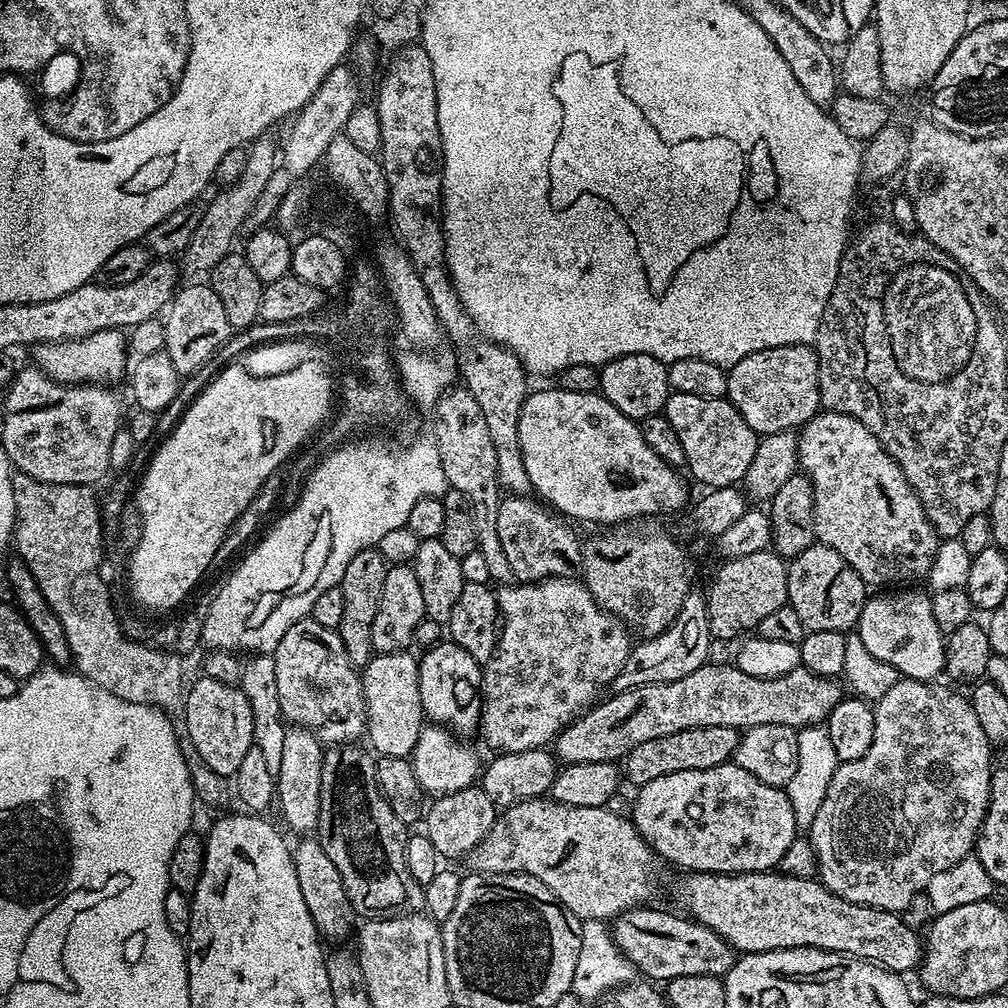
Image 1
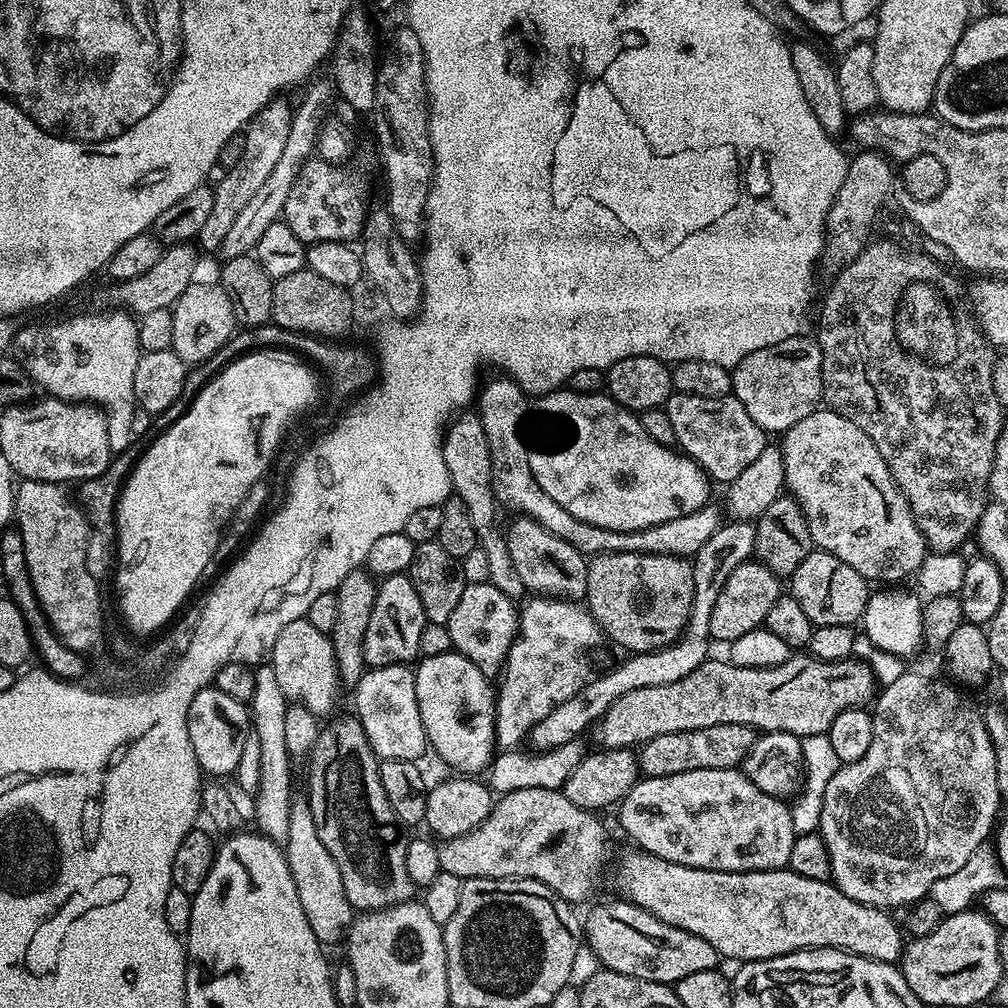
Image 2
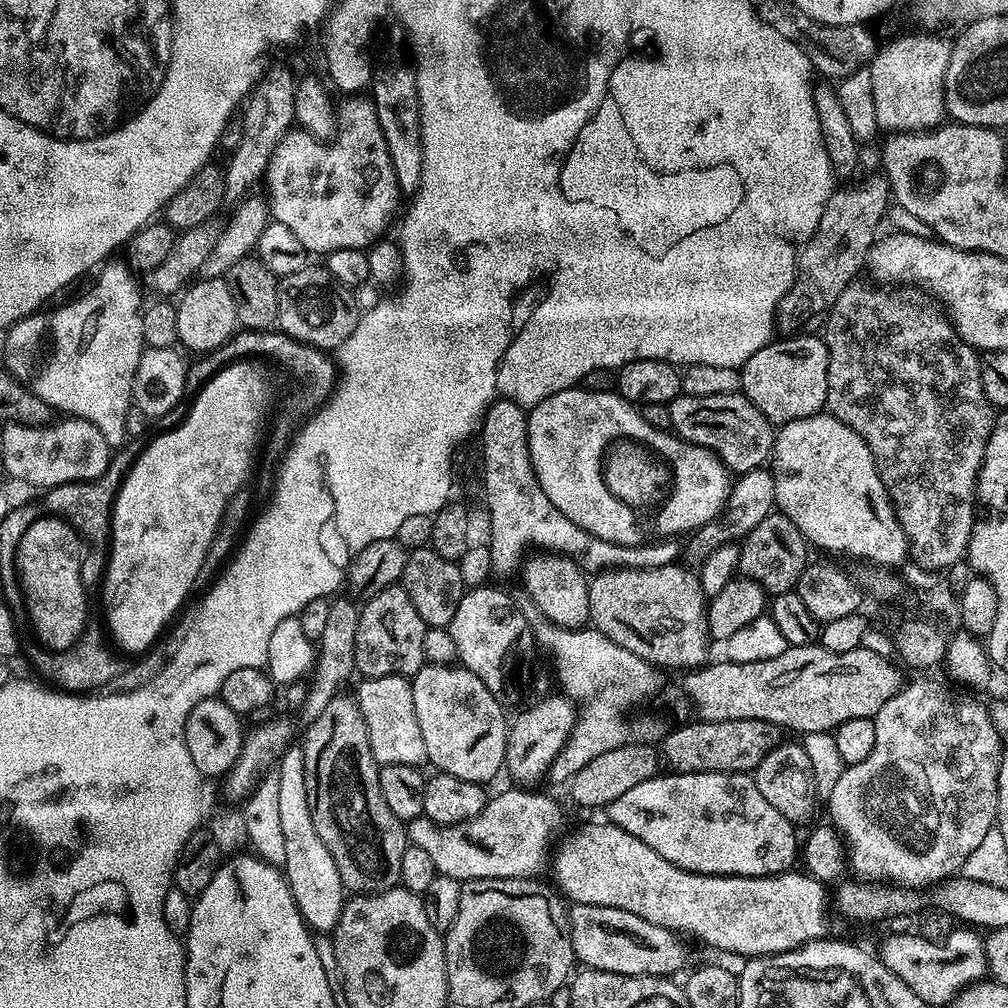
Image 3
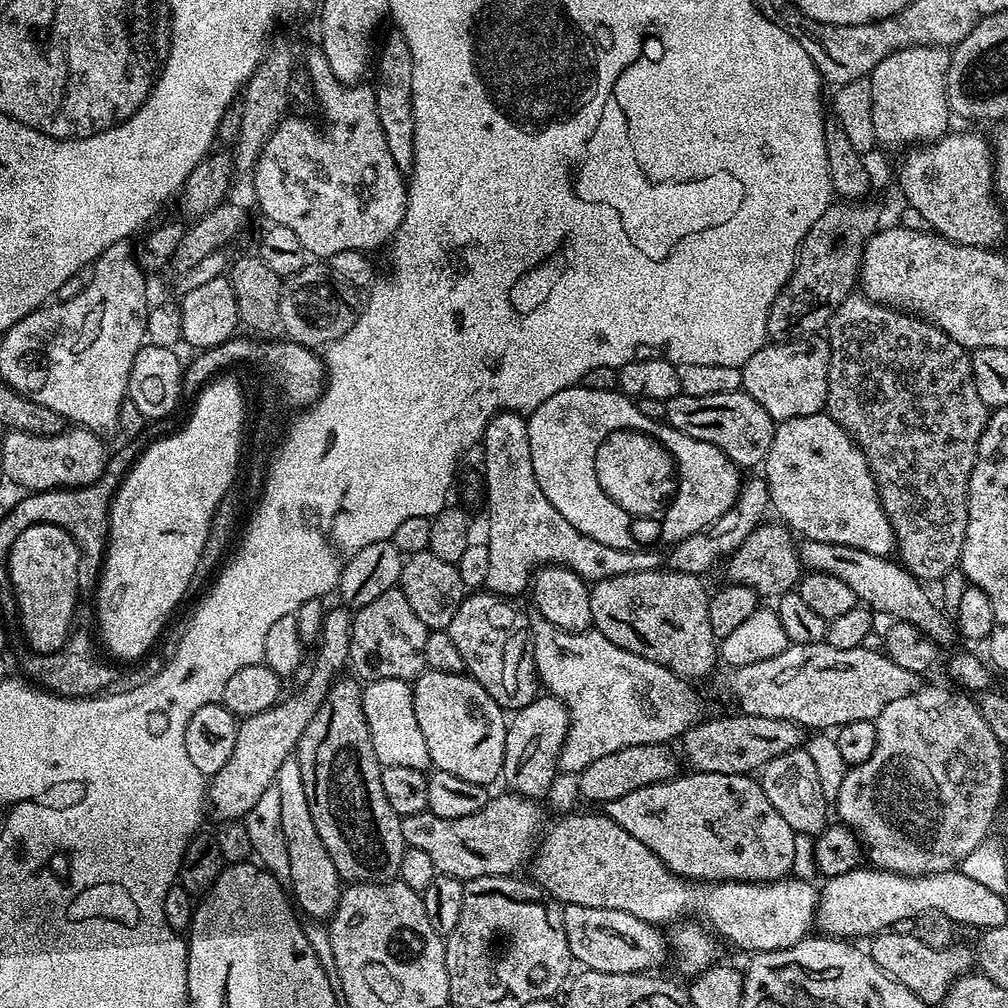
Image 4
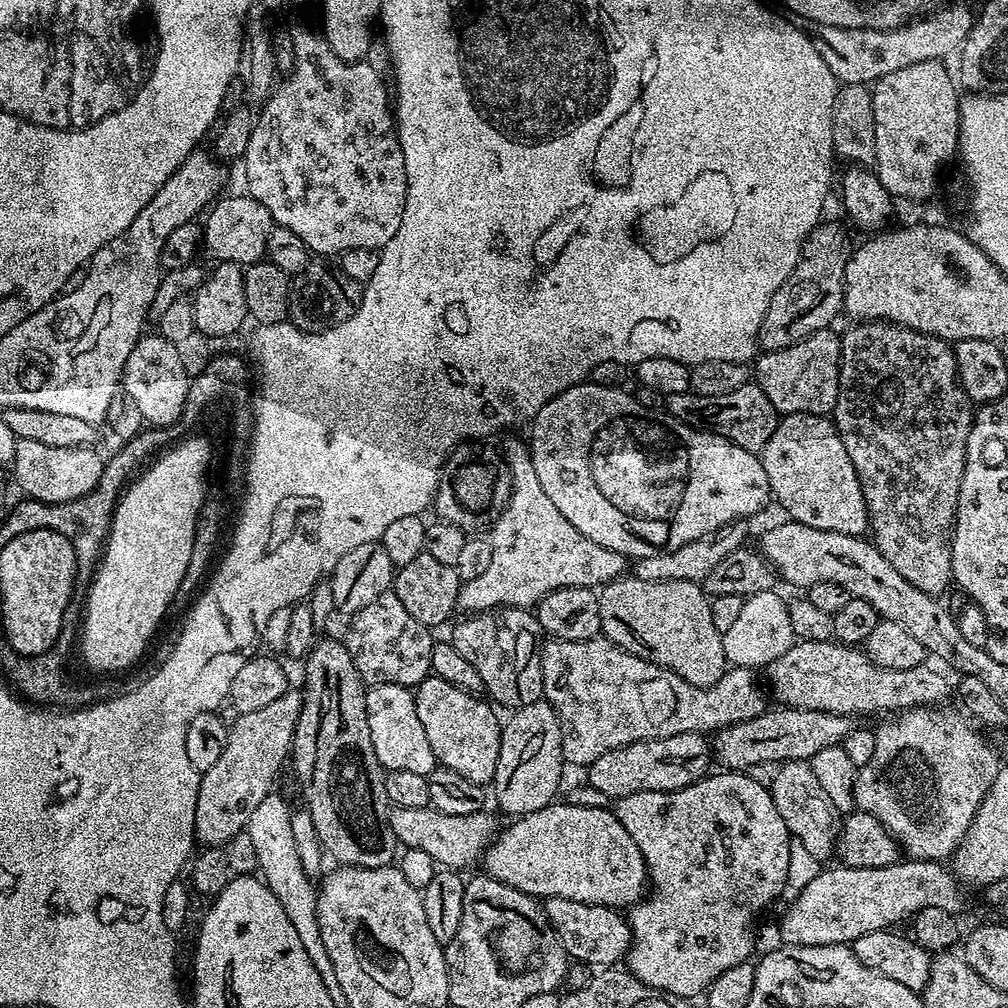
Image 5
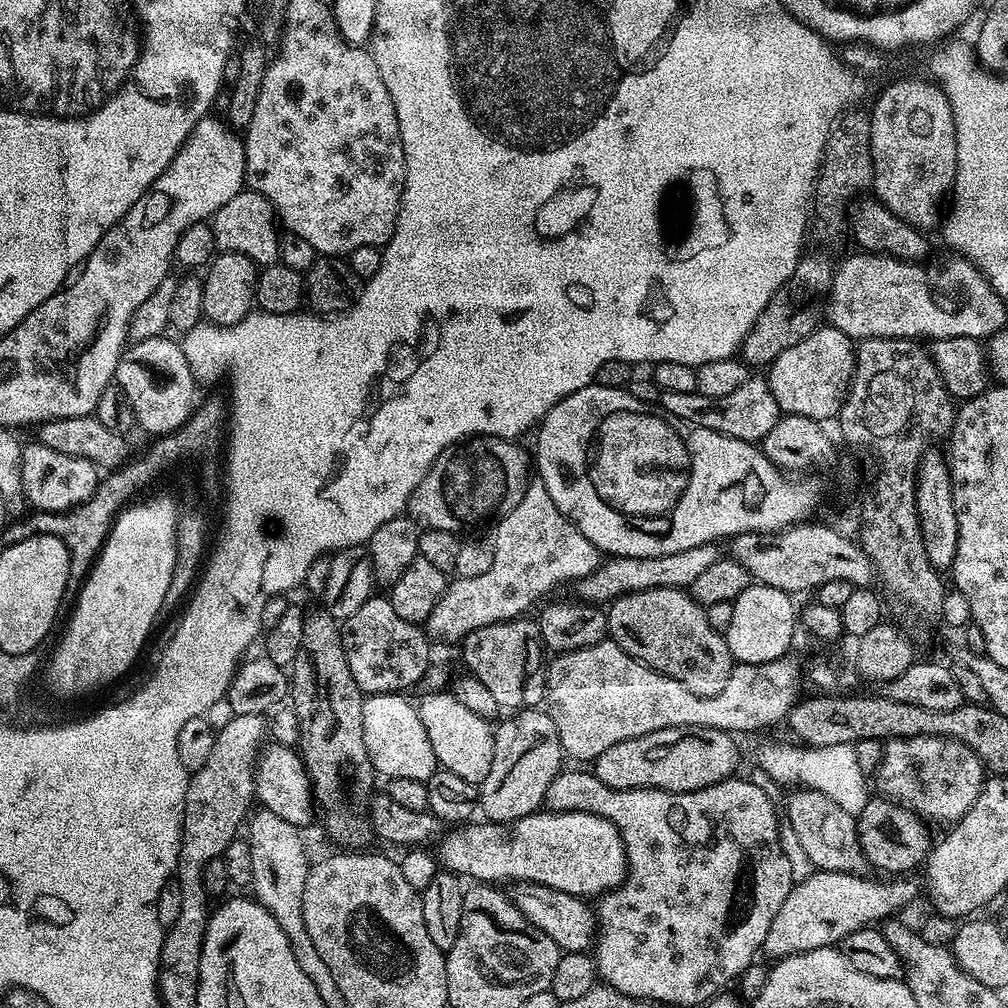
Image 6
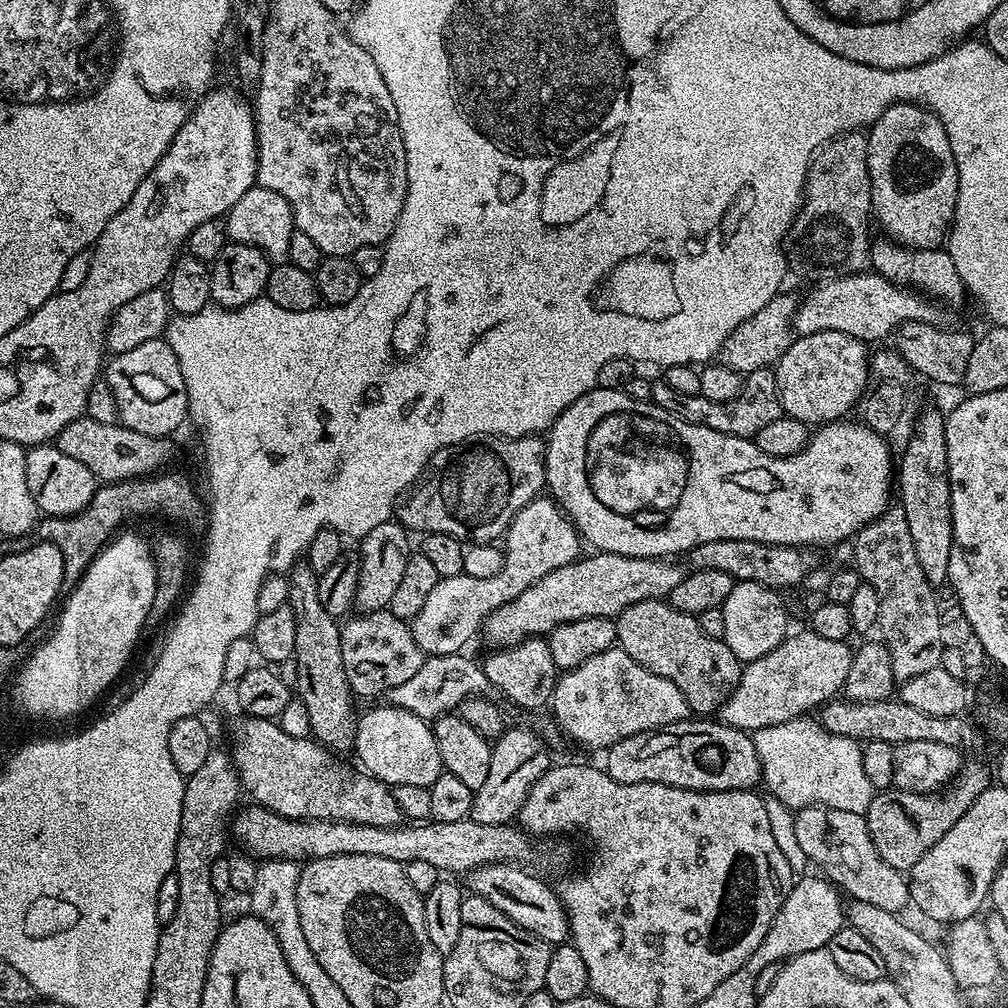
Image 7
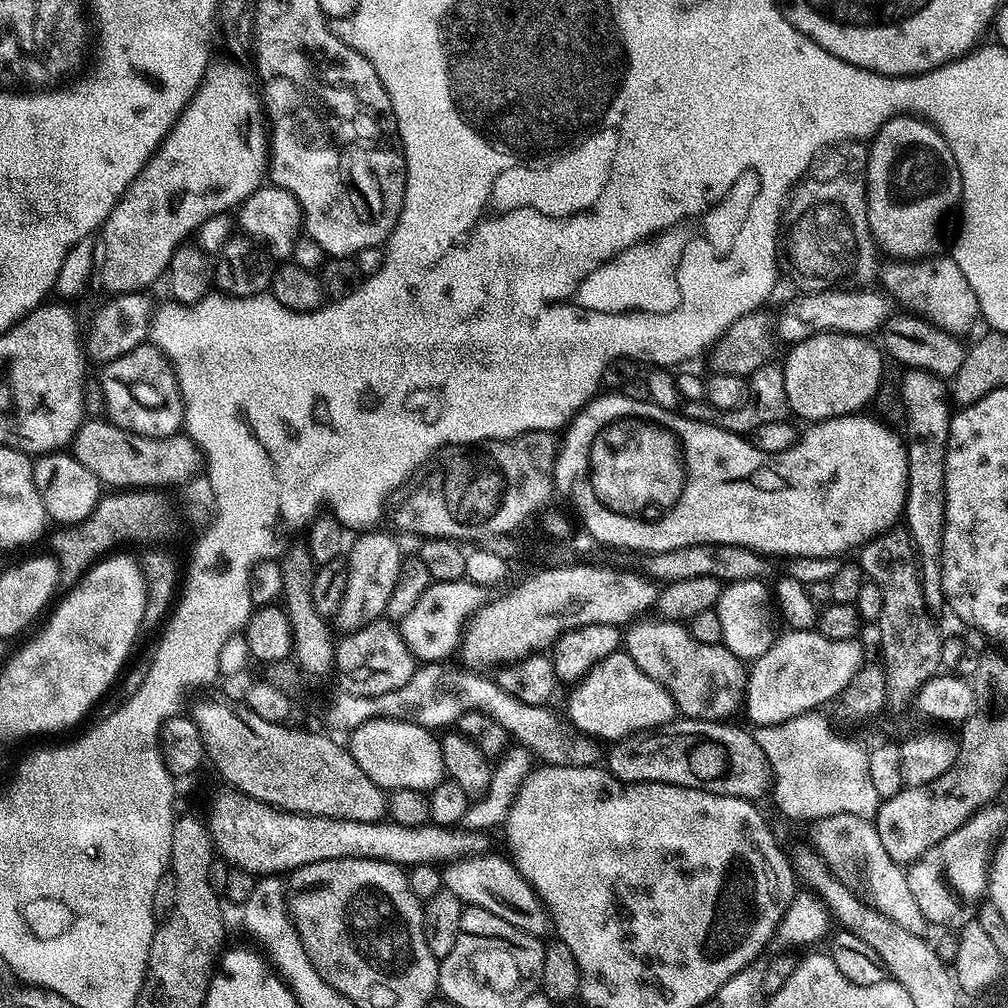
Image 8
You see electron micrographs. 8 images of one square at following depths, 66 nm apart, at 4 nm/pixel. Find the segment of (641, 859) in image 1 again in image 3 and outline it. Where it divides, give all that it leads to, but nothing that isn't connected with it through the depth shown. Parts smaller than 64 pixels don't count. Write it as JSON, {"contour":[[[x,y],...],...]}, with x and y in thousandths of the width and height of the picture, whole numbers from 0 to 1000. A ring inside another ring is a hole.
{"contour":[[[509,780],[501,786],[489,789],[483,800],[470,812],[453,817],[432,817],[428,812],[419,809],[404,814],[403,824],[408,837],[416,839],[431,854],[434,866],[457,875],[462,873],[519,873],[532,871],[544,857],[544,844],[548,832],[560,817],[560,806],[552,794],[540,786],[523,786],[520,780]]]}

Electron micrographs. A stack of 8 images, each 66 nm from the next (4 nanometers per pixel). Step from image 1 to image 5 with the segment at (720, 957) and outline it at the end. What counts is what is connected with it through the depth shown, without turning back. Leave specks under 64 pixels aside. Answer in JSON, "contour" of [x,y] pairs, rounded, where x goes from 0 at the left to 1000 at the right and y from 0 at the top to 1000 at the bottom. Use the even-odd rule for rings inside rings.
{"contour":[[[543,891],[538,900],[568,953],[579,958],[611,958],[614,952],[616,955],[622,949],[623,941],[627,939],[627,922],[612,902],[602,901],[599,897],[569,895],[565,891]]]}

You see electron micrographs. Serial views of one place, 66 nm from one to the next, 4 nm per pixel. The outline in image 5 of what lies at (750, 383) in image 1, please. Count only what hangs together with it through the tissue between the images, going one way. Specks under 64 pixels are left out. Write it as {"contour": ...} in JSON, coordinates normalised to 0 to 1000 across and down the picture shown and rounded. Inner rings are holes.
{"contour":[[[825,327],[809,329],[775,349],[758,349],[749,358],[749,380],[764,395],[771,410],[803,409],[809,413],[824,410],[831,395],[833,374],[833,333],[827,330]]]}

